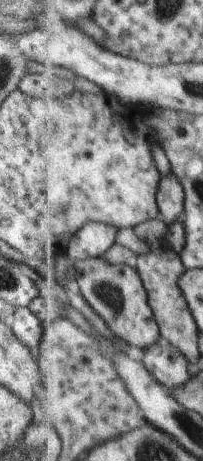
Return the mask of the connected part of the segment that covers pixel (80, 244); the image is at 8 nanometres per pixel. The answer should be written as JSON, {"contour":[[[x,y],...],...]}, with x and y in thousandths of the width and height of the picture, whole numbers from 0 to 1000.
{"contour":[[[429,484],[369,508],[369,518],[350,518],[330,555],[355,570],[502,555],[576,525],[581,499],[576,492],[517,484]]]}

